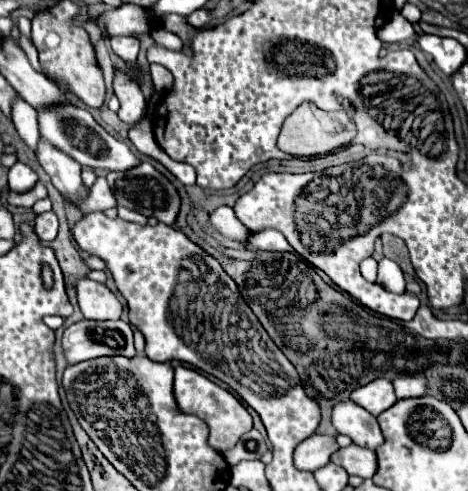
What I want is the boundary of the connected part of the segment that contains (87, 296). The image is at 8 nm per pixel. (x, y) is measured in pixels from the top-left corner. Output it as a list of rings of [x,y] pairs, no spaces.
[[[80,279],[76,283],[76,297],[84,319],[92,321],[106,321],[106,319],[120,319],[122,305],[116,295],[102,283]]]

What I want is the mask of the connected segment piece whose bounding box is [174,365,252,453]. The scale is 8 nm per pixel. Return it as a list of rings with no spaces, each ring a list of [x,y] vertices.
[[[184,365],[176,367],[174,395],[176,395],[176,403],[178,403],[180,411],[184,411],[188,415],[196,415],[196,417],[200,417],[208,423],[208,427],[210,427],[210,445],[220,453],[234,447],[236,441],[240,439],[240,435],[244,435],[246,431],[252,429],[252,417],[240,405],[240,401],[232,393],[228,393],[220,385],[212,383],[208,377],[200,375],[194,369],[188,369]]]

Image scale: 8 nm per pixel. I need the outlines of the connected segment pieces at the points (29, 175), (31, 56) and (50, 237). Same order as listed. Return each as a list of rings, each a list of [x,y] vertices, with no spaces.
[[[14,163],[8,171],[8,185],[12,191],[30,191],[34,187],[34,183],[38,181],[38,175],[24,163]]]
[[[20,34],[19,43],[22,49],[25,51],[32,67],[36,71],[44,74],[44,71],[39,63],[38,51],[34,44],[31,41],[28,41],[28,39],[26,39],[26,37],[24,37],[22,34]]]
[[[54,211],[36,217],[36,235],[40,241],[54,241],[58,235],[58,217]]]

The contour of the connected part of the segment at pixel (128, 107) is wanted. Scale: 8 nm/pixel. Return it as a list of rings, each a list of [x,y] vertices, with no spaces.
[[[116,73],[114,75],[114,93],[120,99],[118,117],[120,121],[134,125],[142,119],[146,109],[144,93],[140,91],[140,85],[130,77],[130,73]]]

